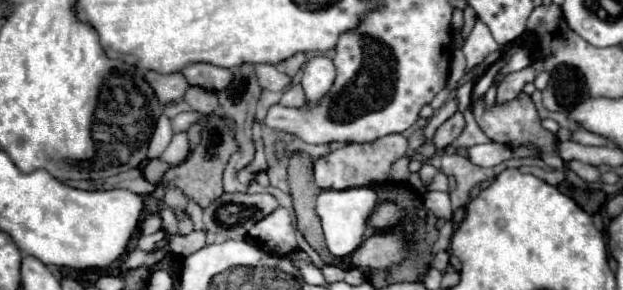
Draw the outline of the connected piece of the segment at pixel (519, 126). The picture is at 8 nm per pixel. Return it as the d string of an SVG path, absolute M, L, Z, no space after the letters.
M520 93L514 101L506 103L506 105L494 105L490 111L484 109L482 101L474 103L472 105L472 111L474 111L474 117L476 117L476 123L478 127L484 131L484 135L494 141L494 143L502 143L502 145L508 145L508 147L524 147L524 145L532 145L536 147L538 151L542 151L542 161L552 167L552 169L564 169L564 161L560 159L560 153L556 151L556 143L558 143L558 137L550 131L546 131L540 123L540 117L536 113L536 107L530 99L530 95L526 93Z

